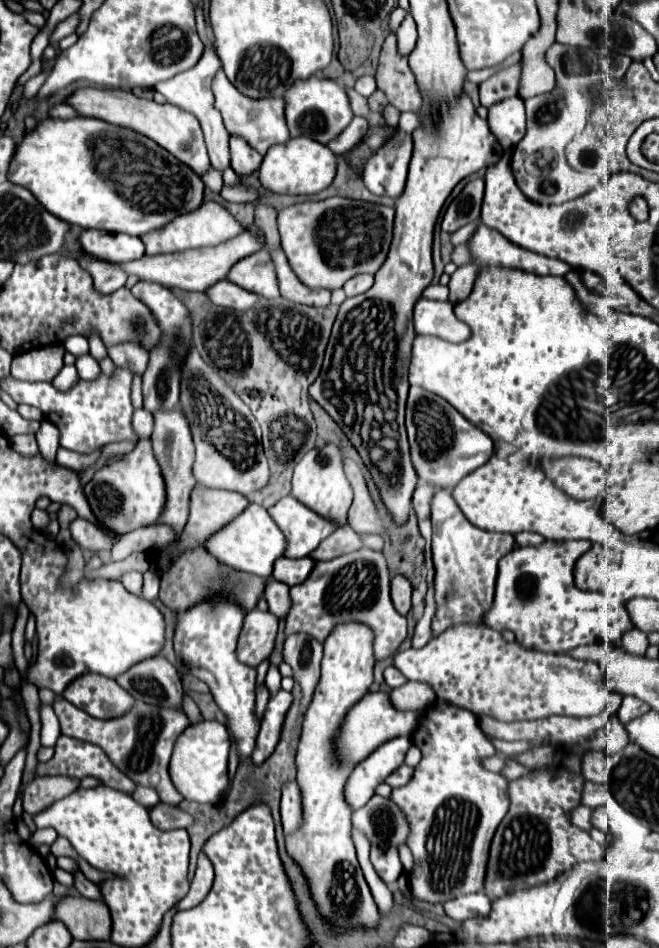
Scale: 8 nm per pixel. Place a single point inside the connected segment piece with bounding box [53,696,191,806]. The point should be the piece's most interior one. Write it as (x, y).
(140, 743)

